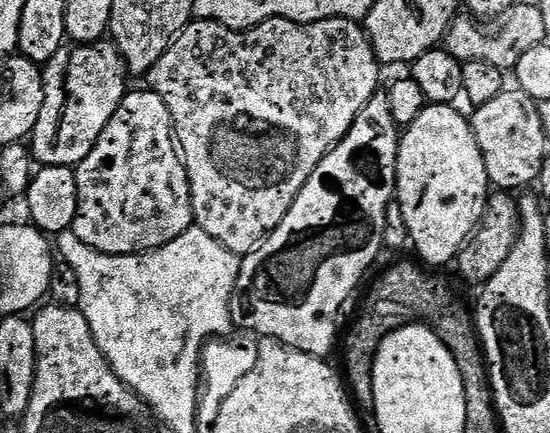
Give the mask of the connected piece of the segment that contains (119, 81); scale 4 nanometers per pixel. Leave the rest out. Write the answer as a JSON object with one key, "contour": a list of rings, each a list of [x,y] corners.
{"contour":[[[110,41],[98,43],[77,43],[65,45],[42,68],[43,84],[45,85],[45,105],[41,105],[41,117],[37,117],[37,125],[29,137],[31,158],[36,164],[44,167],[79,166],[85,157],[97,145],[97,137],[109,125],[109,117],[117,113],[117,105],[127,96],[129,90],[129,72],[121,53]]]}

